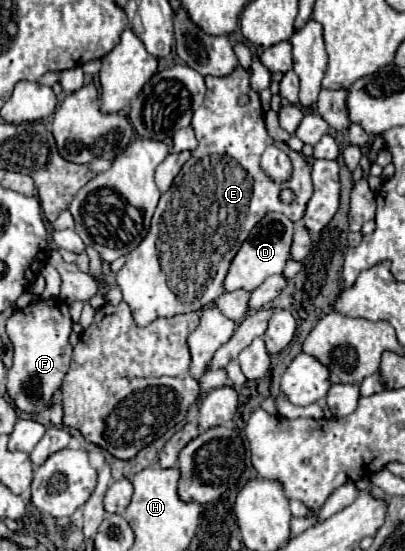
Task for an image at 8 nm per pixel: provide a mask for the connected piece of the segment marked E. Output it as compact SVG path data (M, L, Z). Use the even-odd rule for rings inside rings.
M237 65L229 75L223 75L223 77L205 75L205 85L207 85L205 101L193 113L193 121L191 121L199 147L183 165L183 169L175 177L169 191L161 195L147 237L141 241L141 245L135 251L129 253L127 263L117 273L117 285L123 291L123 301L131 307L133 319L137 321L137 325L149 325L161 317L175 317L175 315L199 311L211 305L225 291L223 281L231 267L233 257L237 255L239 247L247 239L249 231L265 213L269 211L283 213L293 223L299 223L305 215L305 205L313 195L311 165L301 153L289 149L285 143L279 143L279 149L283 149L293 163L291 179L283 183L275 183L261 169L261 163L259 163L261 155L269 145L273 145L273 139L269 137L265 129L265 111L261 107L259 93L251 89L249 79L251 79L251 69L243 69L241 65ZM241 93L247 93L251 97L251 101L243 107L237 105L237 97ZM283 187L289 187L295 193L295 201L291 205L283 205L277 197L279 189Z

